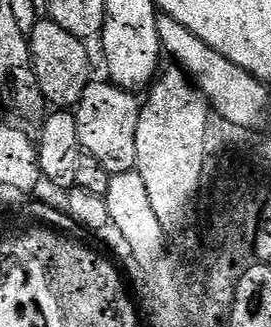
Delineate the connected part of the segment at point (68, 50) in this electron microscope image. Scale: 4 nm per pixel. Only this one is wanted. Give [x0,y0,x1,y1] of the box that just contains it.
[29,18,92,110]

